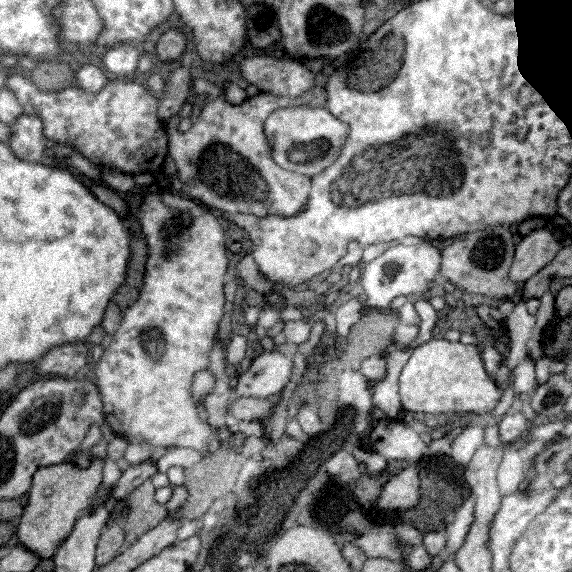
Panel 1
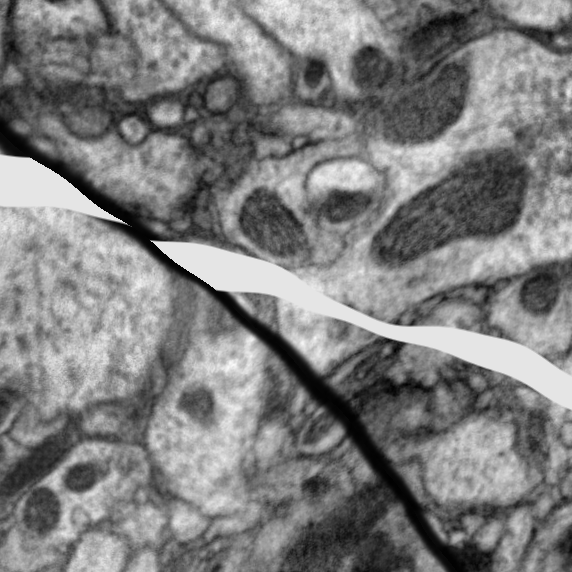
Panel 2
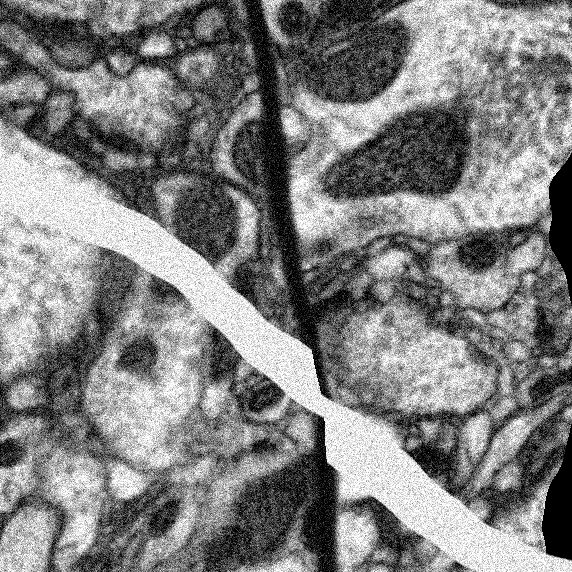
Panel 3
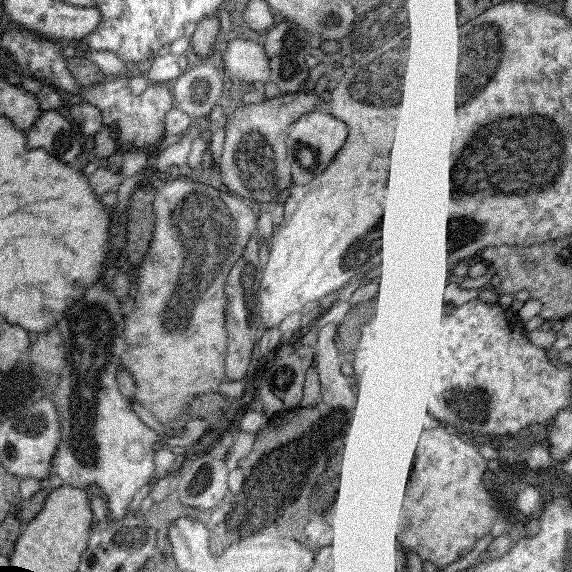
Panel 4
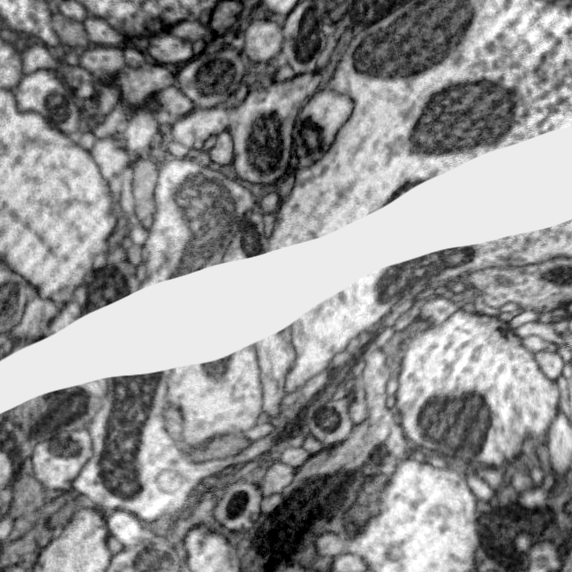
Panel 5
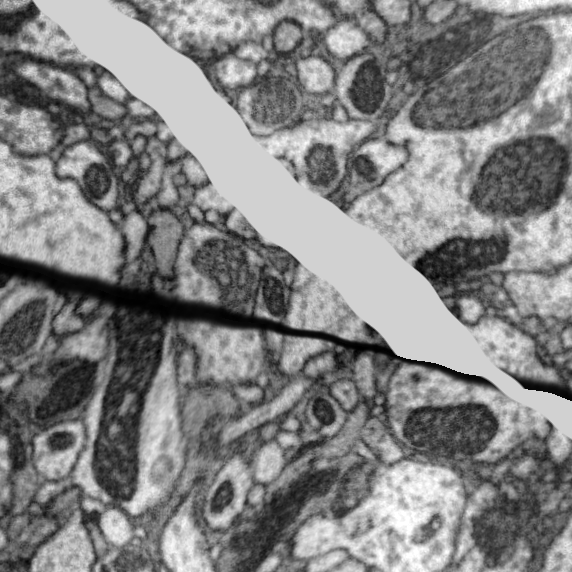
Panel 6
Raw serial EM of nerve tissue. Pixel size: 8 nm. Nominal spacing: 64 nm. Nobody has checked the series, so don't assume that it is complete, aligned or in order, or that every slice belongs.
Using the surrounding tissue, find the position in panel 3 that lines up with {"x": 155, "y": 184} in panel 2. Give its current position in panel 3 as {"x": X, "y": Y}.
{"x": 143, "y": 117}

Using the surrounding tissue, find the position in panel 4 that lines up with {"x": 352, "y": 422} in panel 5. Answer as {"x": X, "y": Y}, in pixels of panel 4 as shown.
{"x": 305, "y": 386}

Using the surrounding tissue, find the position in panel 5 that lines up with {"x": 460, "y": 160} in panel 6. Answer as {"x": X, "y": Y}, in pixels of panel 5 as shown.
{"x": 401, "y": 106}

